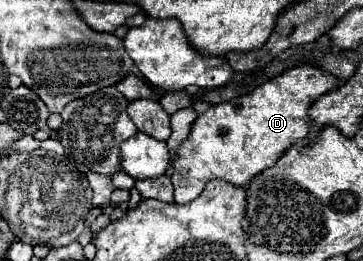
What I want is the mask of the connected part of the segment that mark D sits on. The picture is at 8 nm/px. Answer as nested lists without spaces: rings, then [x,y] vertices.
[[[297,65],[287,69],[279,77],[265,81],[263,85],[259,85],[255,91],[247,95],[235,97],[229,103],[209,107],[203,115],[195,119],[189,137],[179,147],[179,157],[175,159],[175,165],[173,165],[175,173],[171,177],[175,187],[175,203],[179,205],[191,203],[195,197],[201,195],[201,191],[211,179],[219,177],[233,185],[247,185],[257,173],[273,167],[289,147],[301,143],[307,137],[307,131],[311,129],[309,127],[311,121],[307,117],[309,107],[335,87],[339,87],[337,81],[333,81],[333,77],[325,77],[321,69],[313,69],[311,65]]]

